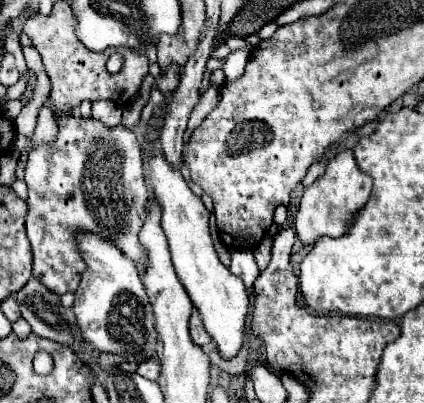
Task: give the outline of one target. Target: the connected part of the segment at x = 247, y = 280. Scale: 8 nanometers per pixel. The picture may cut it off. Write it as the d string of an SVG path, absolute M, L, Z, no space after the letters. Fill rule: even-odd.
M234 250L234 252L230 252L230 260L232 260L230 270L244 282L244 286L248 290L252 290L252 284L260 274L252 252L250 250Z

